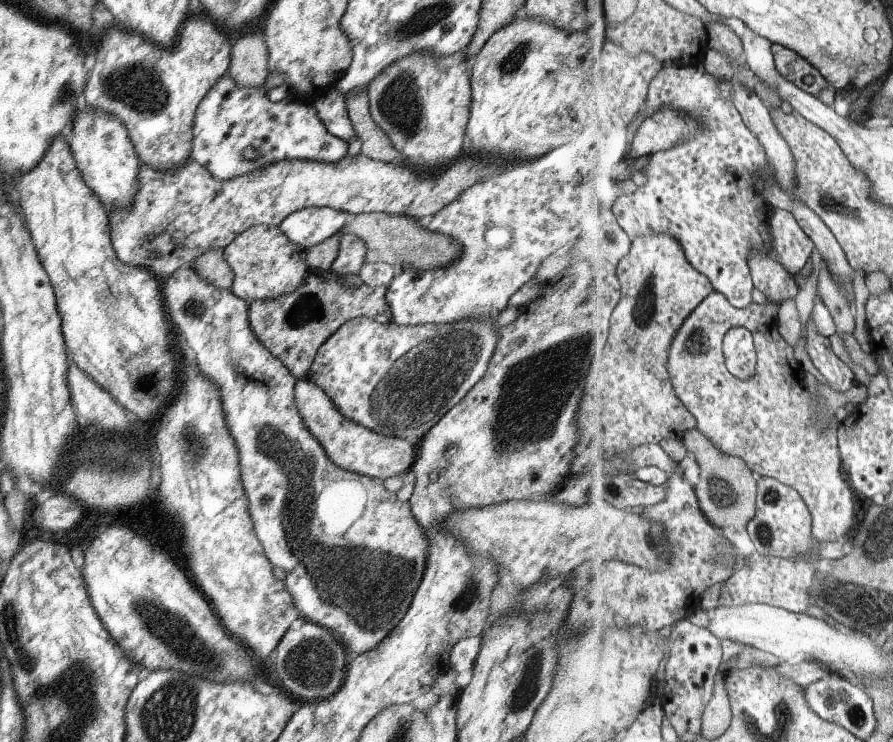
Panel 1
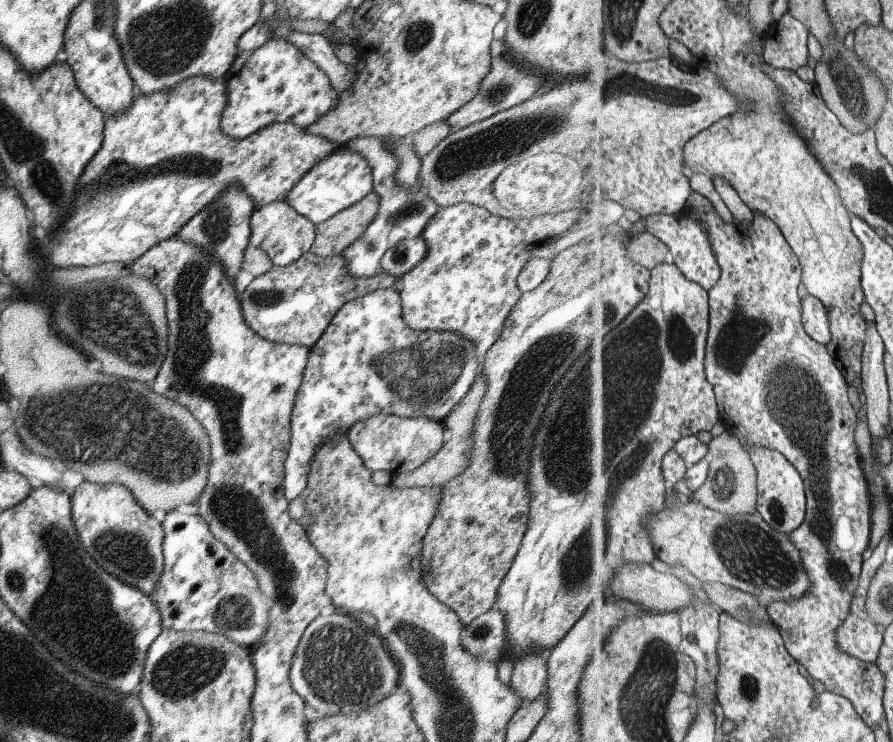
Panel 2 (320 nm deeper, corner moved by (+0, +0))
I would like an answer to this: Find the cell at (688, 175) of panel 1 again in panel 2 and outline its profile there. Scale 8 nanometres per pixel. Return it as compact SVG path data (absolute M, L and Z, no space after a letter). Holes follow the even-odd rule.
M684 209L677 215L650 215L645 224L646 232L657 236L661 242L667 244L673 256L672 262L684 273L689 281L697 282L703 286L707 293L716 287L721 279L722 269L713 252L711 236L703 224L703 218L699 218L697 212L688 212Z

